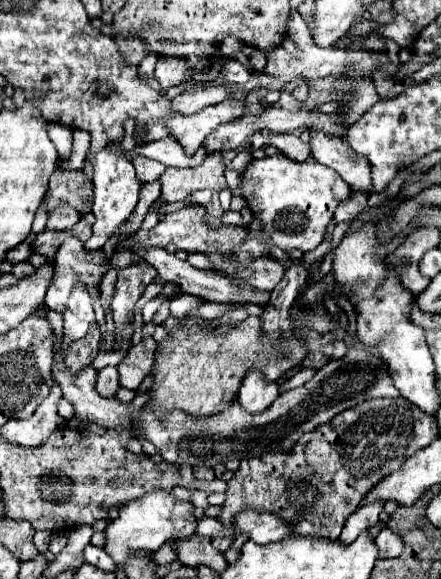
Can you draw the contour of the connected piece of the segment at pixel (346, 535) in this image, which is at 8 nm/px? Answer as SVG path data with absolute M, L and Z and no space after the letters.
M378 499L374 503L368 505L360 505L346 521L344 529L342 529L342 541L344 543L352 543L362 531L366 531L368 527L372 527L374 523L378 523L378 515L384 509L384 503Z

